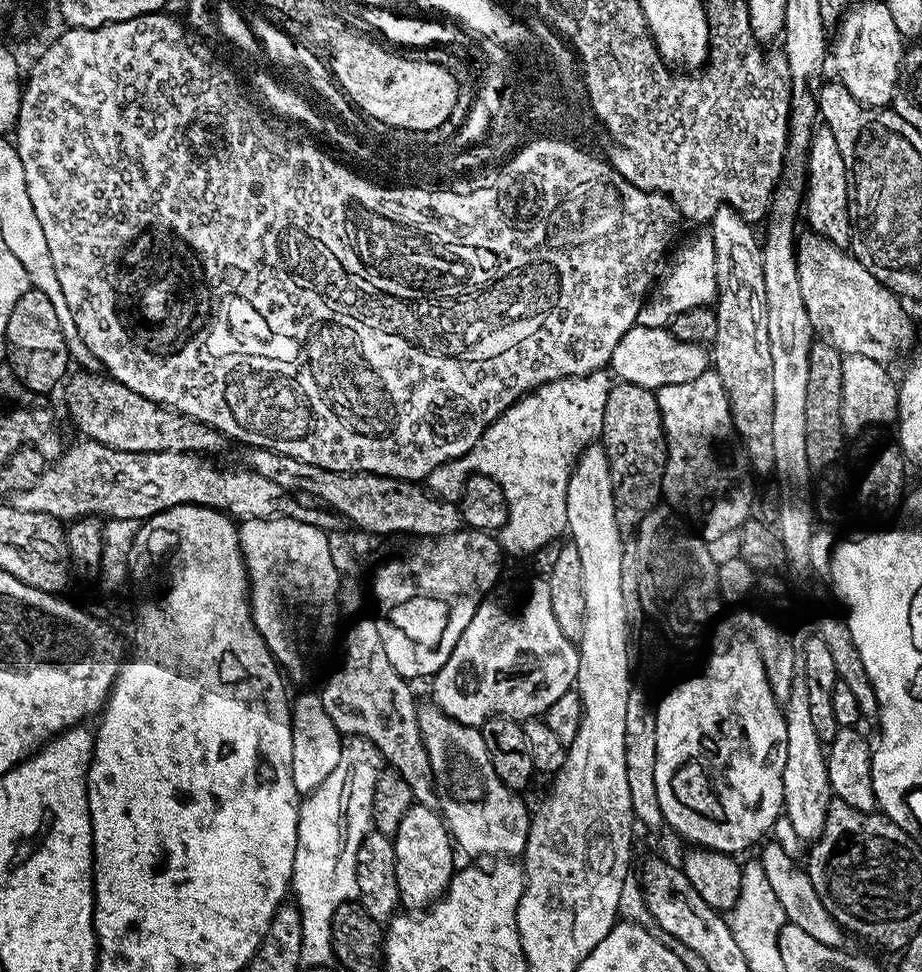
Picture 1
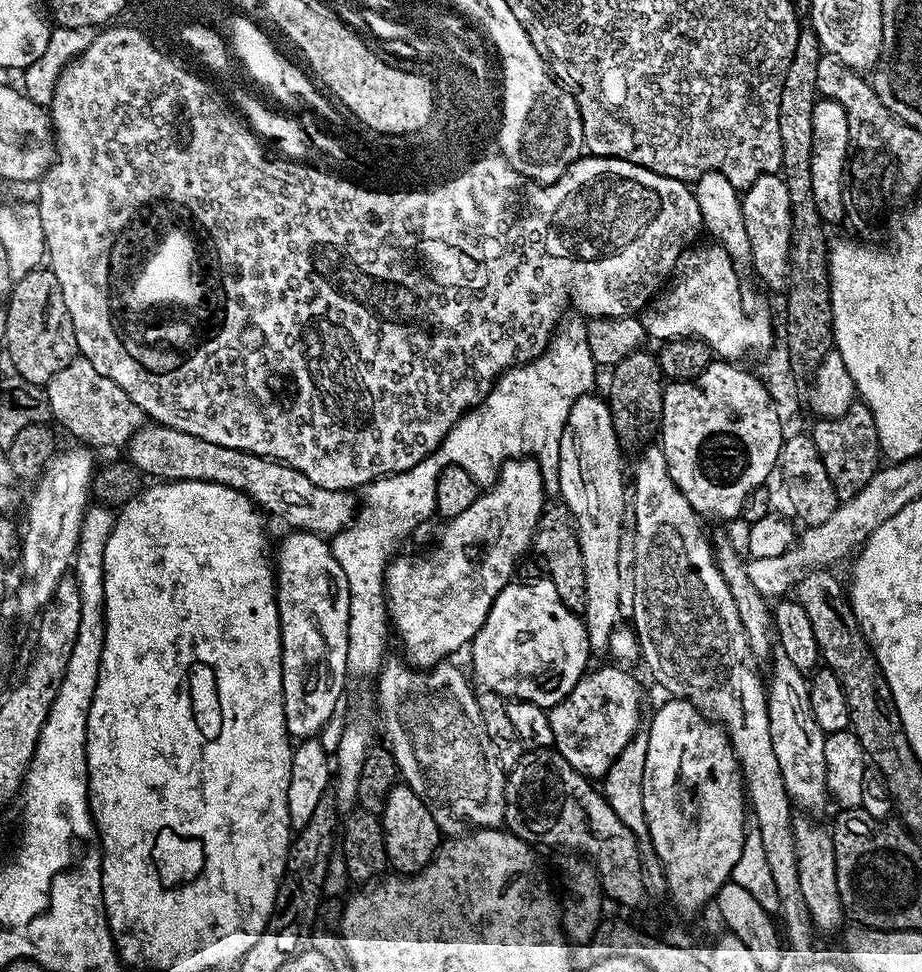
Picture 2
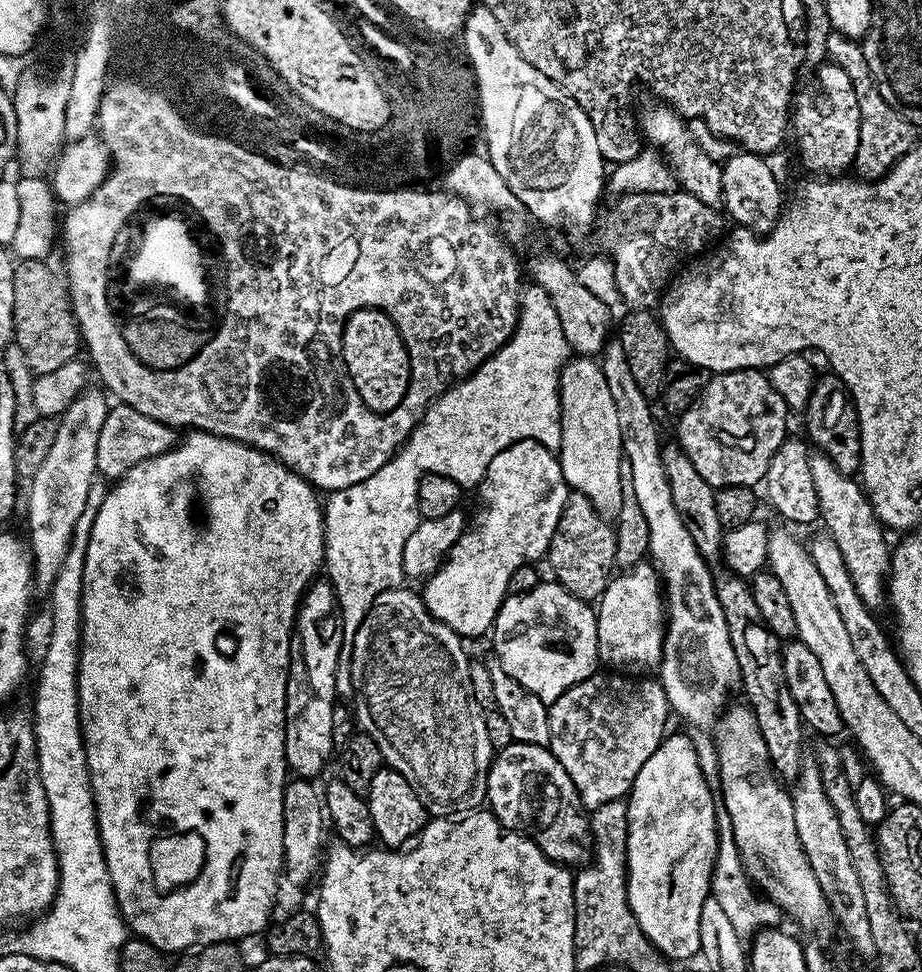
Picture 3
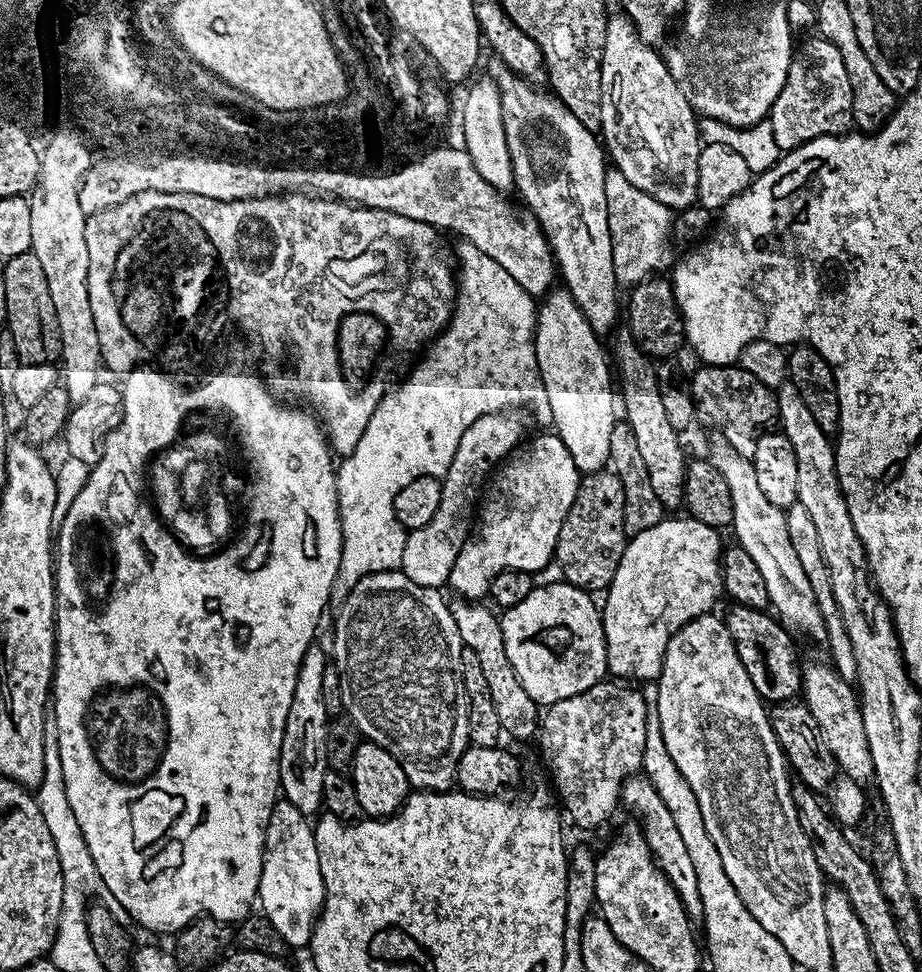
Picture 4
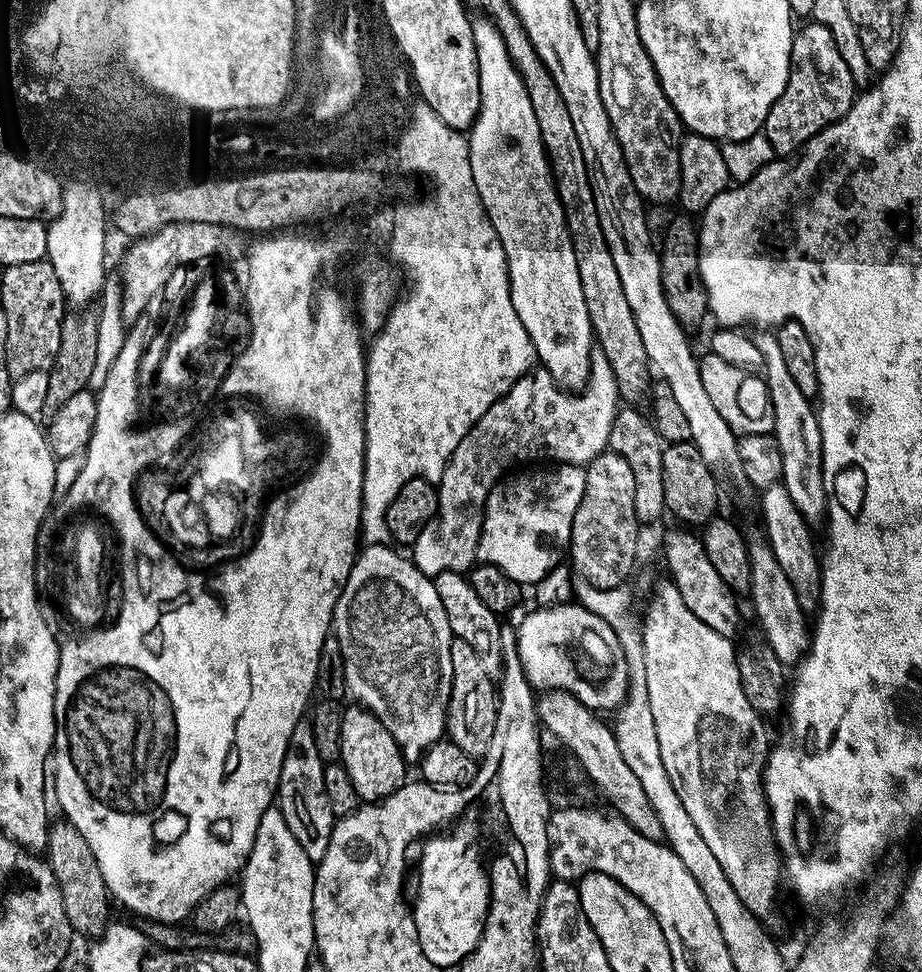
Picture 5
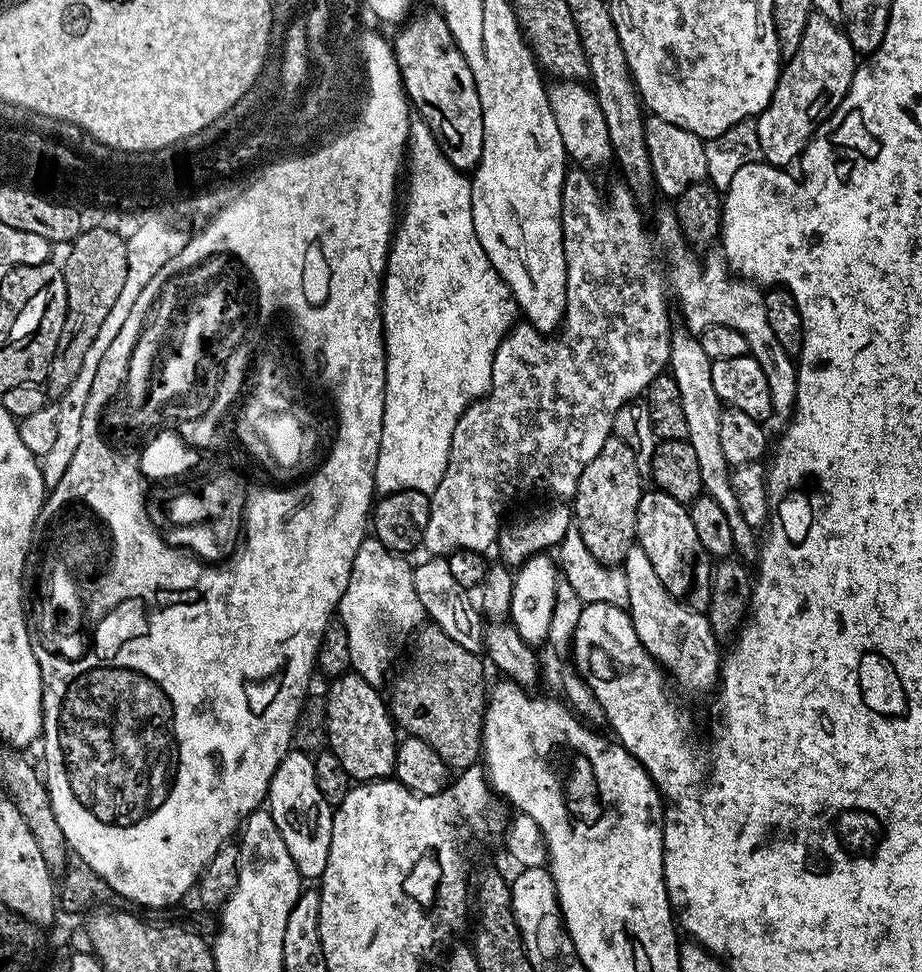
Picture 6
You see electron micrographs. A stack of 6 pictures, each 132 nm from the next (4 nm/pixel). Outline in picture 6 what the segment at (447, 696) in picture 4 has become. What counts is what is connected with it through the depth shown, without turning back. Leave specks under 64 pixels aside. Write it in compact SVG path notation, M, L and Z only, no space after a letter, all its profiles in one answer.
M375 538L364 539L352 563L352 573L338 605L338 620L344 624L349 638L351 671L377 686L383 685L384 671L387 670L388 663L399 654L404 636L410 635L412 631L413 635L426 620L424 607L418 598L418 592L414 590L413 565L404 560L407 559L403 555L390 551Z

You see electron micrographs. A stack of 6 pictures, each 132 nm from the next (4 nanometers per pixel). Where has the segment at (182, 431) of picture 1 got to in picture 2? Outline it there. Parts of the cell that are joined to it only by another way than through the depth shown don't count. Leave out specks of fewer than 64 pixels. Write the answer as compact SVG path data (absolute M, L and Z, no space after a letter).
M77 358L70 362L46 385L48 405L52 411L51 419L61 424L77 441L98 448L123 449L139 428L145 427L144 411L128 397L126 390L118 386L118 382L110 382L110 378L98 374L90 362Z

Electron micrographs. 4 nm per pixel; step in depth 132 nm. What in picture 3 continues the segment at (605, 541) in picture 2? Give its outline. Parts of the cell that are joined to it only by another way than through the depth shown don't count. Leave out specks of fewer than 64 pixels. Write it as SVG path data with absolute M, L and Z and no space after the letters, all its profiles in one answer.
M591 356L569 359L559 369L558 387L560 389L560 446L558 459L564 481L569 489L580 492L592 503L599 516L608 522L615 521L622 506L622 486L619 484L619 468L622 463L622 441L618 426L618 410L614 410L614 398L606 386L606 374L602 374L599 363Z

